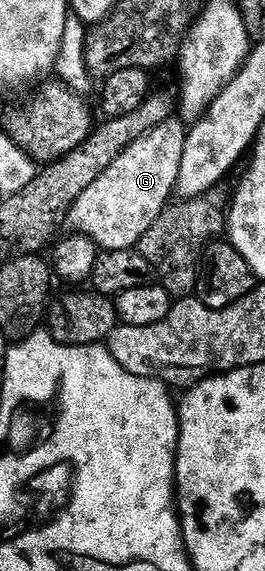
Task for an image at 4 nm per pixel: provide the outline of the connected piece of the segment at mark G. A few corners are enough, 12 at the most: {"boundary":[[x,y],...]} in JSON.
{"boundary":[[188,127],[122,150],[66,225],[100,251],[134,250],[172,201]]}

